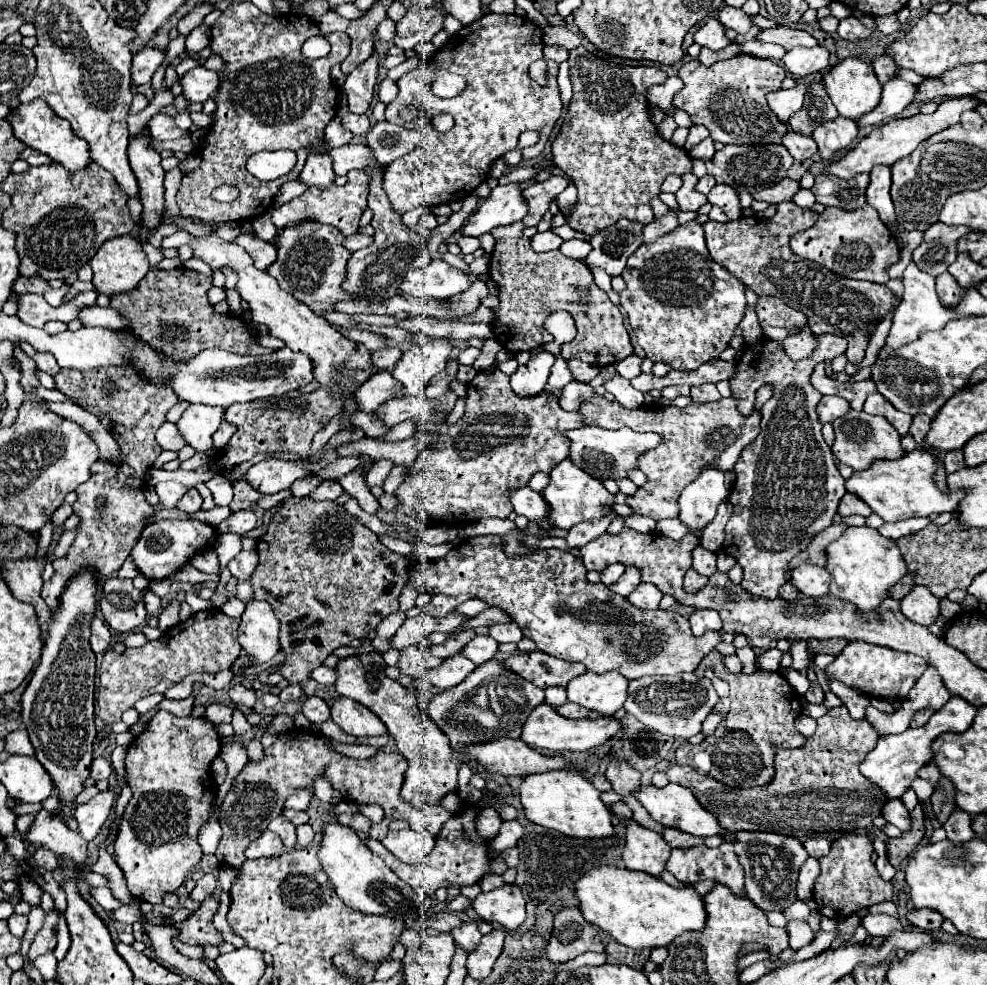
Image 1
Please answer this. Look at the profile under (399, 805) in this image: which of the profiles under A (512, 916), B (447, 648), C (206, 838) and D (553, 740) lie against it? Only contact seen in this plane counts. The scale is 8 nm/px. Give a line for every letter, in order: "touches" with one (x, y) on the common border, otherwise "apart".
A: apart
B: apart
C: touches (220, 837)
D: apart

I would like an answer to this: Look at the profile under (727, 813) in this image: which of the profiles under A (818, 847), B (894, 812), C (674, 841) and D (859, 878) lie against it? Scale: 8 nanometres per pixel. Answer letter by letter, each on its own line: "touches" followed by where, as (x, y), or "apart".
A: touches (810, 835)
B: touches (882, 807)
C: apart
D: touches (853, 831)

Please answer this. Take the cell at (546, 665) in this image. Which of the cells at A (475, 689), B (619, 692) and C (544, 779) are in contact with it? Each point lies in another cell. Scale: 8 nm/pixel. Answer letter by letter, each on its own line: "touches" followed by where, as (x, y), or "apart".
A: touches (522, 677)
B: touches (573, 678)
C: apart

